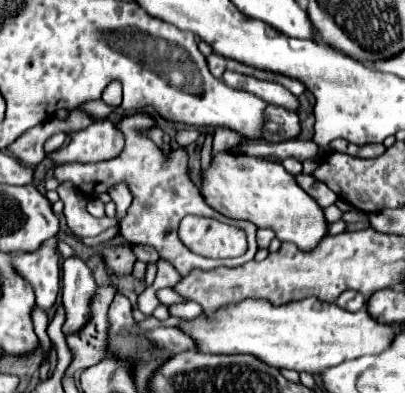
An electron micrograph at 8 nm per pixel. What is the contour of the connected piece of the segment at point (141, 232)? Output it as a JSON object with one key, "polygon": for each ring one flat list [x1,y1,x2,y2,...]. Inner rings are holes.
{"polygon":[[142,113,122,117,116,127,124,133,124,139,126,139,126,145,124,145,120,155,116,155,114,159,108,159,108,161,100,161,100,163,58,165,54,169,54,179,58,179,60,183,64,183,64,181,74,183,74,187,78,187,80,193,84,193,86,197,98,197,100,193,108,193,110,187,114,187,118,183,126,183,130,193,132,193,132,205,128,207,128,215,120,221,120,235,130,245,140,243,140,245,154,247,160,253,162,259,170,261,178,269,180,275,188,275,194,267,212,269,212,267,226,265,226,263,242,265,242,263,254,259,254,255,258,251,258,243,256,243,256,229,258,227,252,225,250,221,236,221,236,219,224,217,222,213,216,213,214,209,210,209,206,205,198,187,188,177,188,153,186,153,186,149,172,149,170,153,164,153,158,145,154,145,148,137,144,137,140,133,140,129,154,127,154,121,148,115,142,115],[186,215,212,217,212,219,218,219,218,221,224,221,224,223,230,223,230,225,244,229,246,235,248,235,248,251,242,257,228,259,228,261,206,259,206,257,192,253,178,239,178,223]]}

